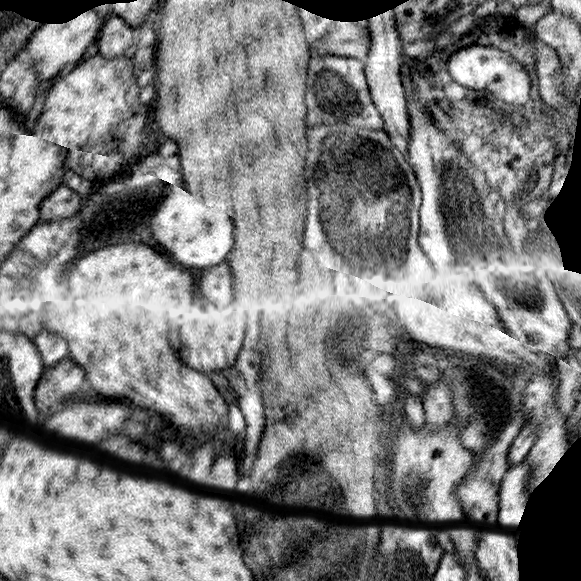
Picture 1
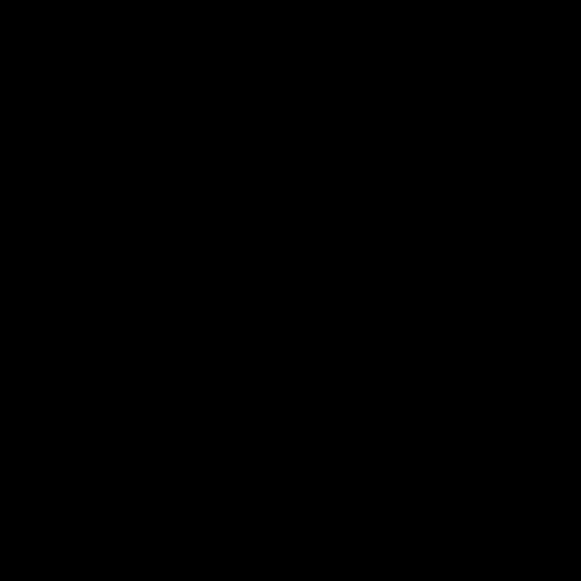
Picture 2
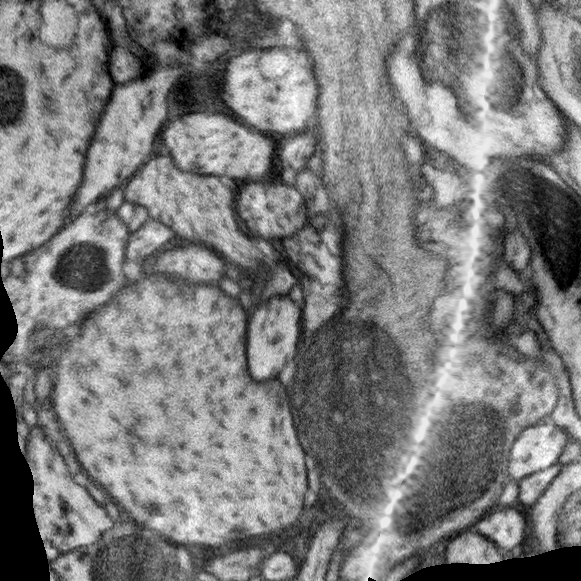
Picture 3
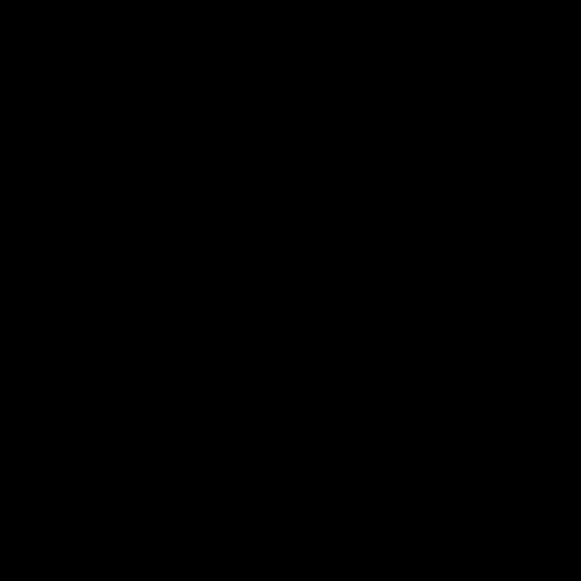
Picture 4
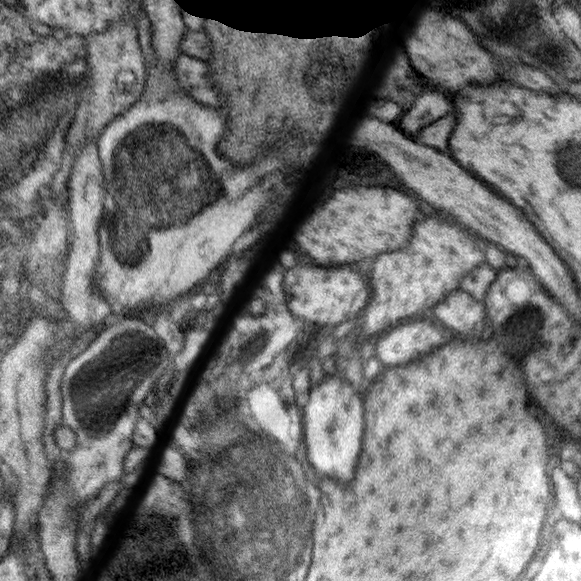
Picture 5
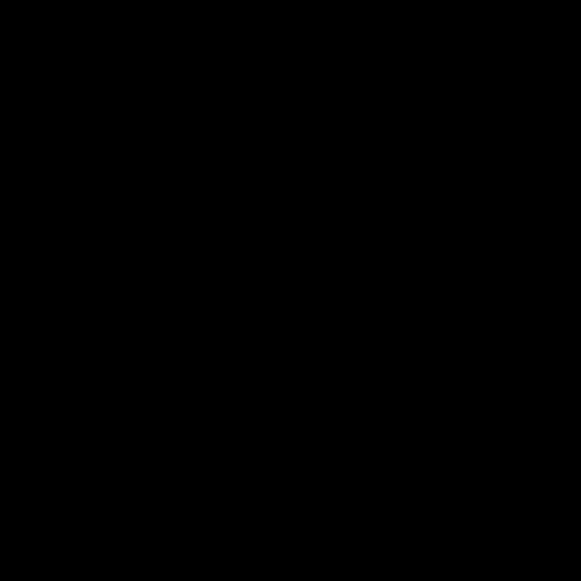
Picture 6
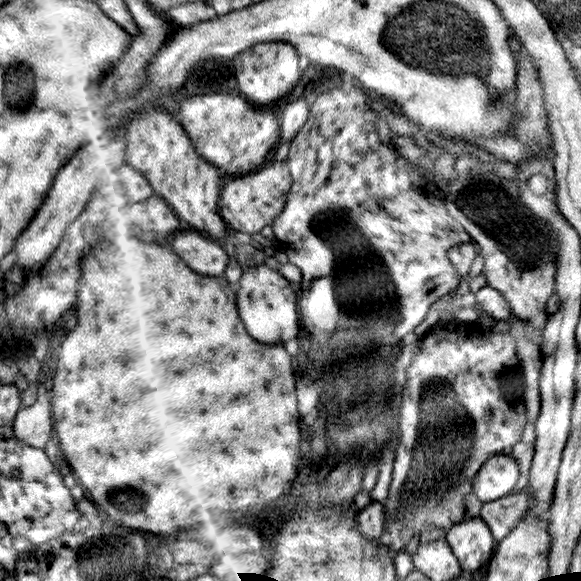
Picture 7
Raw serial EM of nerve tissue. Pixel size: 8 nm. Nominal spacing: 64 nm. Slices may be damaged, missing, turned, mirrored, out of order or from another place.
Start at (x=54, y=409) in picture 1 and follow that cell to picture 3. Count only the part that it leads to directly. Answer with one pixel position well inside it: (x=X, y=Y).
(x=152, y=236)

